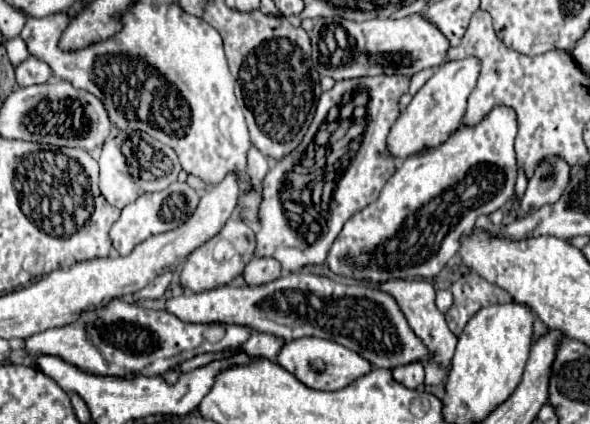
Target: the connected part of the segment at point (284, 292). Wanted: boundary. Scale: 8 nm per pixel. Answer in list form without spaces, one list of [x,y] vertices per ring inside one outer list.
[[[291,272],[287,276],[281,276],[269,284],[261,286],[219,286],[213,290],[197,292],[197,294],[183,294],[179,298],[167,300],[167,310],[181,318],[183,322],[199,322],[199,324],[211,324],[211,322],[223,322],[223,324],[237,324],[247,326],[257,332],[275,334],[283,340],[295,340],[303,336],[315,336],[325,340],[335,340],[349,350],[357,352],[361,358],[369,360],[375,368],[387,368],[393,370],[397,366],[405,366],[411,362],[429,362],[429,350],[427,346],[413,334],[409,328],[401,308],[397,302],[371,286],[365,284],[341,284],[327,276],[319,276],[313,272]]]

